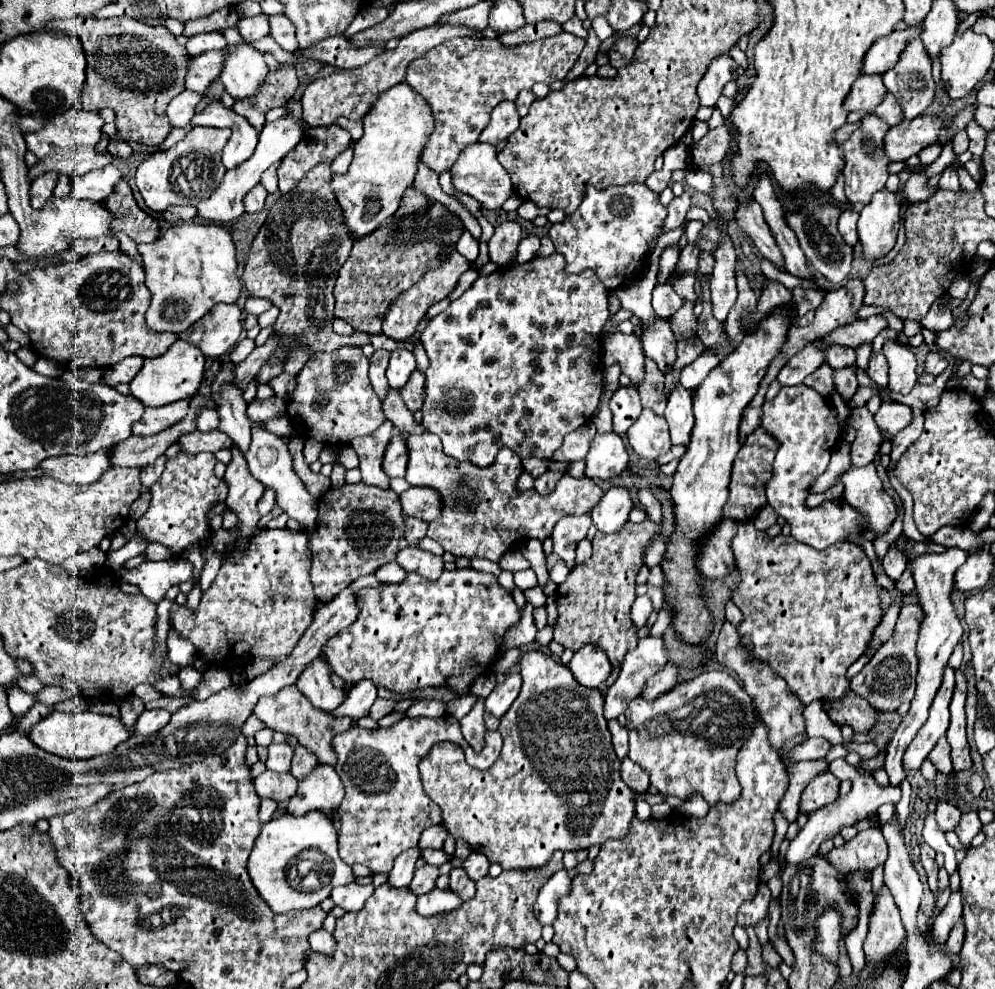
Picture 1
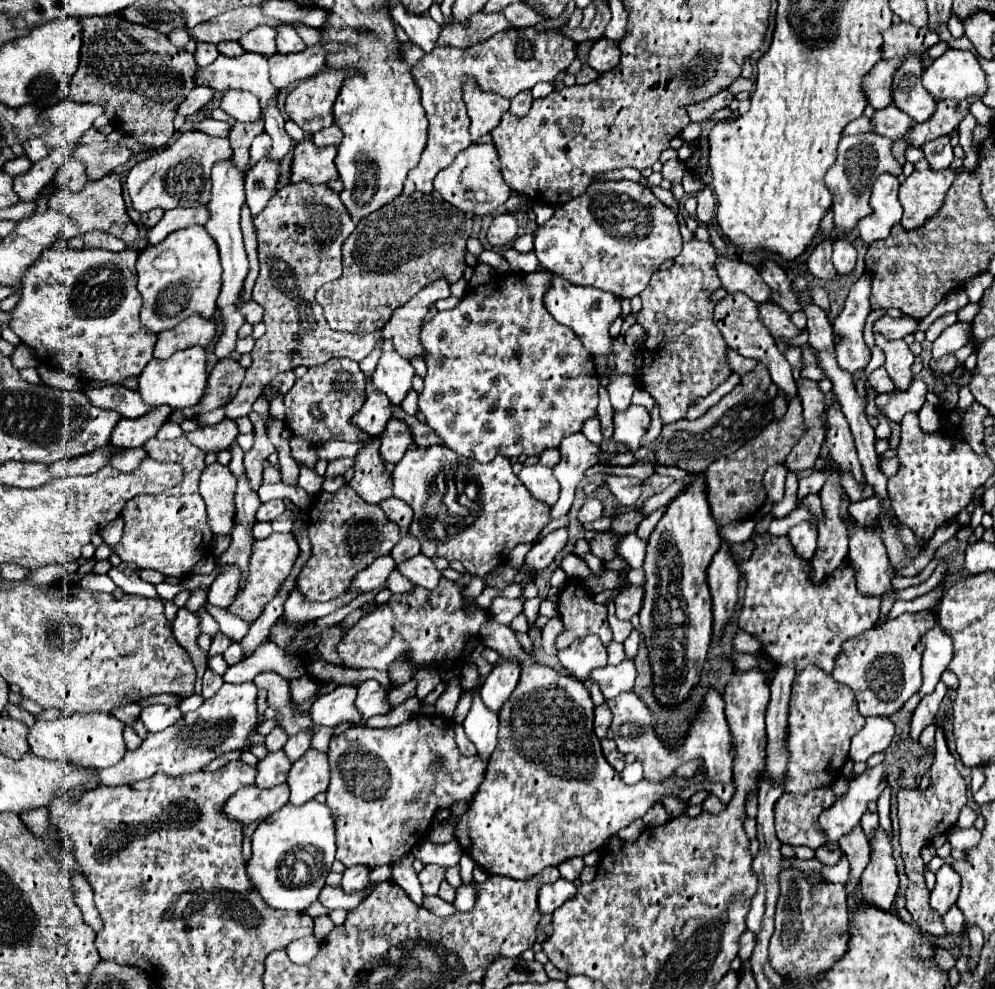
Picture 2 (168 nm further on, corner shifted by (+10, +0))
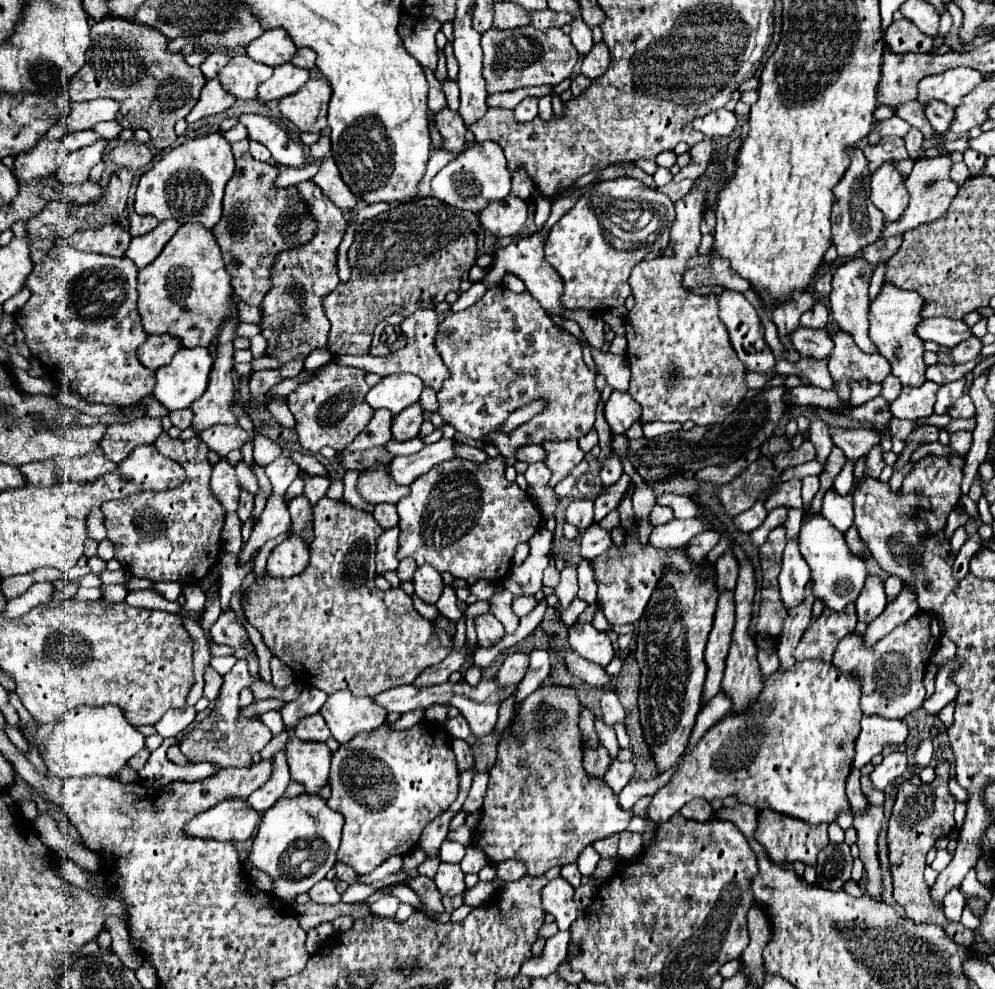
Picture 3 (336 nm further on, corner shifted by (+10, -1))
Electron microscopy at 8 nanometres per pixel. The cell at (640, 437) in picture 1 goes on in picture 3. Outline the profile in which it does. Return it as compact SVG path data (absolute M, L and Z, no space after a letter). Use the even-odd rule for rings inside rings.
M614 391L604 407L604 417L612 433L626 433L634 421L640 421L640 415L642 407L630 393Z

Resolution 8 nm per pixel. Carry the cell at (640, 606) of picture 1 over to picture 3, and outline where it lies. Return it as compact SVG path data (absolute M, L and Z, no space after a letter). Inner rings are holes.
M710 529L702 535L696 535L690 539L690 543L684 549L654 549L648 545L646 549L638 543L638 533L634 531L630 537L626 537L624 549L612 547L606 555L600 555L594 559L594 571L596 571L596 583L598 583L598 601L602 603L602 611L612 625L624 625L624 623L636 623L644 607L658 583L658 575L662 575L662 567L674 565L680 567L680 571L690 569L690 561L702 561L710 549L714 549L720 541L720 533Z

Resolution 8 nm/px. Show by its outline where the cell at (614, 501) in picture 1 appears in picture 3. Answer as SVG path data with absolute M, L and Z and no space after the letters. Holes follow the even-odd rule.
M580 499L572 501L570 507L566 509L566 521L580 527L580 531L586 531L594 523L594 501Z

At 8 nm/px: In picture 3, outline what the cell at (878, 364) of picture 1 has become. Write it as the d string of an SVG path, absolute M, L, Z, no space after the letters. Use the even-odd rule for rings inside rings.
M888 375L882 383L880 383L880 387L882 387L882 397L886 399L886 401L894 401L898 395L900 395L900 389L902 389L902 385L898 383L898 379L894 379L894 375Z

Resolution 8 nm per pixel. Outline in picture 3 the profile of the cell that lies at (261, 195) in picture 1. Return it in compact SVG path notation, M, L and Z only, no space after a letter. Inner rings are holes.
M240 301L237 305L239 311L239 317L246 323L260 323L260 309L258 307L252 307L243 301Z

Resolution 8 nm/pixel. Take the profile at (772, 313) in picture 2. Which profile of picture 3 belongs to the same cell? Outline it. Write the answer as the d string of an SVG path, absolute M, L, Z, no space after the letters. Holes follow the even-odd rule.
M798 327L790 335L790 343L802 357L814 357L814 359L826 359L834 347L830 335L826 329L808 329Z

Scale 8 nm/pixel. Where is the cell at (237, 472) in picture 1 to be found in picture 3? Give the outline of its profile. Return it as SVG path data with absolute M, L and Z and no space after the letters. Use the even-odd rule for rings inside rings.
M226 609L220 613L218 621L212 625L210 629L212 639L220 645L228 645L230 649L234 649L236 657L242 659L258 659L256 649L246 633L246 629L238 623L236 619L236 611L234 609Z

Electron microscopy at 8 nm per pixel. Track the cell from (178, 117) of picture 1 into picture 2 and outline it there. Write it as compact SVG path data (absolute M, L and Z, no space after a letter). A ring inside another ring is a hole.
M196 86L196 88L190 92L190 96L182 102L182 106L178 108L178 114L190 116L190 114L202 110L212 98L214 98L214 90L210 90L208 86Z

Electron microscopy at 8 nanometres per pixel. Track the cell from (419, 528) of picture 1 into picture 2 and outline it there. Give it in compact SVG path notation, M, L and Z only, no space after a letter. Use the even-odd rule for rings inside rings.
M406 534L406 536L394 546L394 550L390 552L390 556L392 556L394 562L398 564L398 562L406 562L408 558L416 556L418 552L420 552L420 542L418 542L414 536Z

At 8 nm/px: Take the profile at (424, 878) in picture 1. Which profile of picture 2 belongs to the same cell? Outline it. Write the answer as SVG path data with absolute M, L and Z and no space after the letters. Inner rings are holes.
M436 864L424 866L424 870L418 874L418 878L422 882L424 894L436 894L438 886L440 886L440 866L436 866Z

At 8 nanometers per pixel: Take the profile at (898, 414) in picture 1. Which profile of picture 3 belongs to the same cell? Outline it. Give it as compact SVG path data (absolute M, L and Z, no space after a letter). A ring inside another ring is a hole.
M924 381L920 387L902 387L902 393L896 401L890 403L890 413L896 419L918 419L934 413L936 391L940 385L932 381Z

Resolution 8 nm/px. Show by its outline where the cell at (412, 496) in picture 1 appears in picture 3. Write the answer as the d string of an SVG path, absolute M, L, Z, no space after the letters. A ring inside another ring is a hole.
M378 503L378 505L374 507L374 519L376 519L384 529L396 527L396 525L398 525L398 511L396 511L396 505Z

